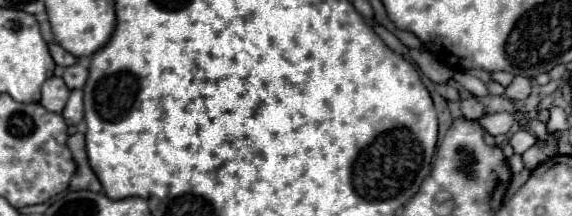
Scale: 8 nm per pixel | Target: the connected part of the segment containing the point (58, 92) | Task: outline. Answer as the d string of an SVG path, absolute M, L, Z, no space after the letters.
M51 77L43 83L41 87L41 105L47 107L47 111L53 111L53 113L61 113L67 99L69 99L69 89L67 85L63 83L61 77Z

